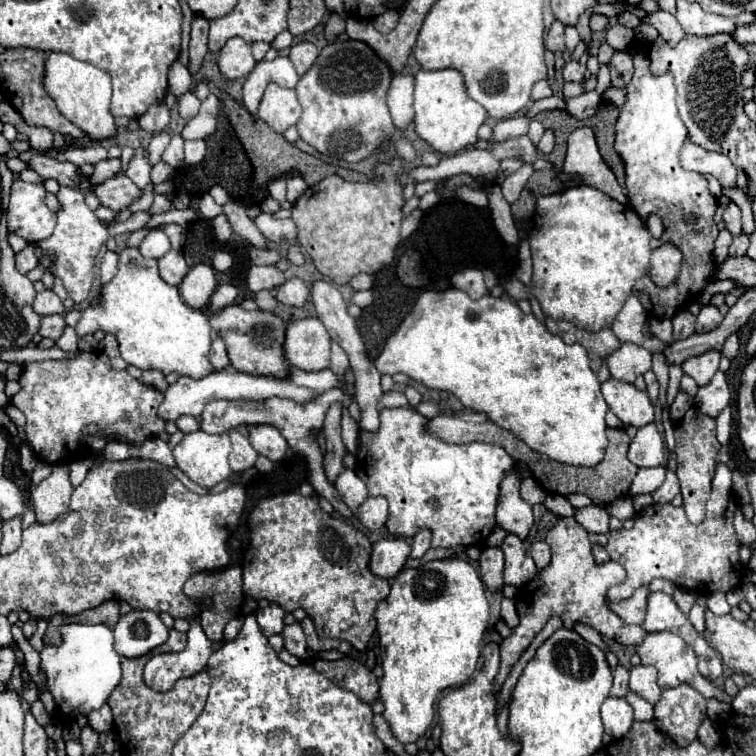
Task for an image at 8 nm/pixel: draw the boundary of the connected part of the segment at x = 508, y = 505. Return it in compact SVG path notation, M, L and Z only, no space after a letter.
M514 469L506 475L504 483L500 485L500 501L496 509L496 521L502 529L508 533L518 535L520 539L526 539L534 519L532 519L532 507L520 497L520 471Z

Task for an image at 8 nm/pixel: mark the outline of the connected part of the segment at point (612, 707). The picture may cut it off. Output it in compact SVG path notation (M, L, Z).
M608 697L602 707L600 707L600 715L602 715L602 723L608 735L620 739L628 733L628 729L632 727L634 715L632 715L632 707L628 705L626 699L616 699L616 697Z

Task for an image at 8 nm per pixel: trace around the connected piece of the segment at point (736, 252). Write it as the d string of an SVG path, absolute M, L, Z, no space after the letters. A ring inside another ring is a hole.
M740 235L736 239L732 239L730 247L728 247L728 255L730 257L742 257L748 249L748 235Z

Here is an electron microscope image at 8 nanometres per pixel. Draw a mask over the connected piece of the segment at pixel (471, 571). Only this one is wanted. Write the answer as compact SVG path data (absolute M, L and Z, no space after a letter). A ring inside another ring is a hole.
M450 557L450 559L440 559L440 561L430 561L422 567L416 567L416 569L404 569L394 581L392 581L392 591L390 595L378 603L378 609L376 609L376 621L378 621L378 635L380 635L380 645L384 649L384 655L382 655L382 667L384 667L384 677L380 681L380 699L384 703L384 713L382 717L388 721L390 725L390 731L392 735L402 743L416 743L422 735L426 735L426 731L430 729L430 725L434 723L434 705L436 705L436 699L438 695L446 689L446 687L452 687L452 685L462 685L467 682L473 676L478 657L480 657L481 646L483 644L486 629L488 629L488 619L490 619L490 611L488 611L488 601L486 601L486 591L484 591L484 583L480 581L476 569L464 561L464 559L458 559L458 557Z

